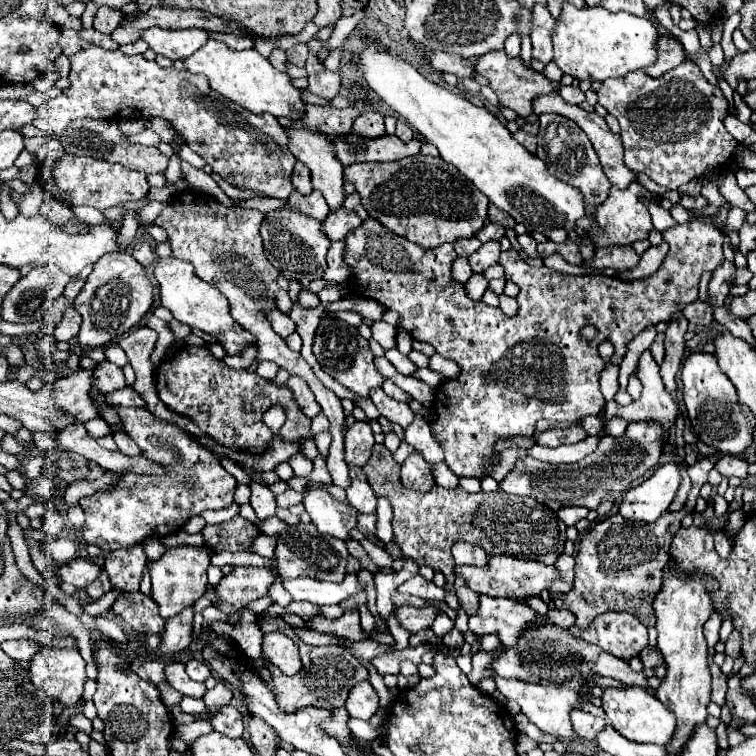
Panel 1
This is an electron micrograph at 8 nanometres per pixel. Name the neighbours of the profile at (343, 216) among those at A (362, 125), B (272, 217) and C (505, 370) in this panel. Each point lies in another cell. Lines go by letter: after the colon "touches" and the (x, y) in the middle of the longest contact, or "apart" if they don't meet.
A: apart
B: touches (323, 233)
C: touches (353, 228)

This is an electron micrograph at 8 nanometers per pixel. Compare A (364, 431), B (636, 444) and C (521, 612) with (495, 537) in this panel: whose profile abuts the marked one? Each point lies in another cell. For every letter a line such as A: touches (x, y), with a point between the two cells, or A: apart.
A: touches (370, 456)
B: touches (528, 496)
C: apart

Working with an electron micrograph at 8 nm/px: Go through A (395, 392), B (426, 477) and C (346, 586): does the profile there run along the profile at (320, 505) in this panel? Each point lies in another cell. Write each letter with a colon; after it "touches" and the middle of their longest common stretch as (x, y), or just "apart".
A: apart
B: apart
C: apart

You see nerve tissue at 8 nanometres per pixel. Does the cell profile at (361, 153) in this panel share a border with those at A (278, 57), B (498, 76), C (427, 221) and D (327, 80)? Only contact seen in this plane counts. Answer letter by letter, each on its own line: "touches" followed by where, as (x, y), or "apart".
A: apart
B: apart
C: touches (381, 161)
D: apart

